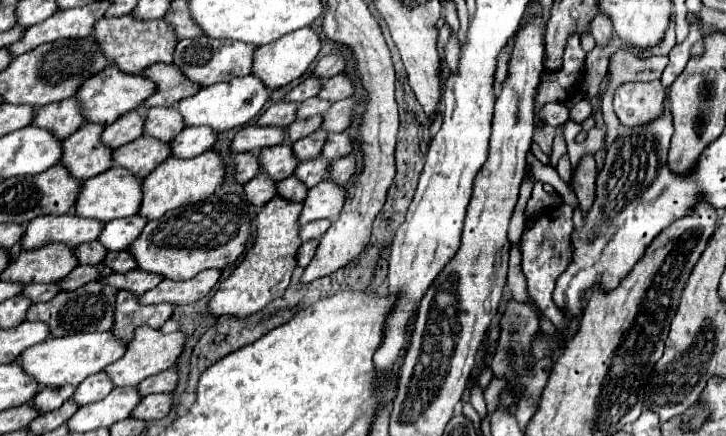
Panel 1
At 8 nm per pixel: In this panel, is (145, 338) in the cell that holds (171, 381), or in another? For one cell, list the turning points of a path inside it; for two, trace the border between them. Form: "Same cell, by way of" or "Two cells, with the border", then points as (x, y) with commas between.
Two cells, with the border (136, 386), (141, 381), (175, 366)

